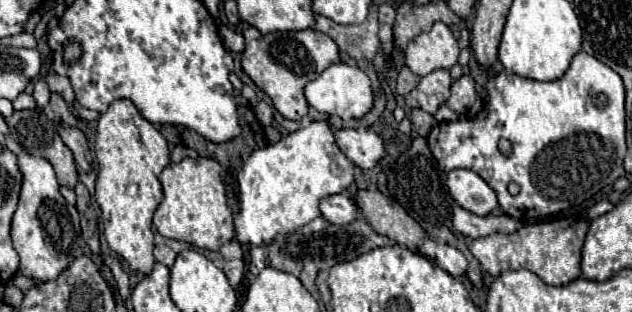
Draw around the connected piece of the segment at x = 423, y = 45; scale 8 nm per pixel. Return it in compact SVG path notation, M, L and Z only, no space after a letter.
M437 22L429 32L421 32L409 40L405 48L405 66L417 76L425 76L437 68L451 68L457 64L459 44L443 22Z

